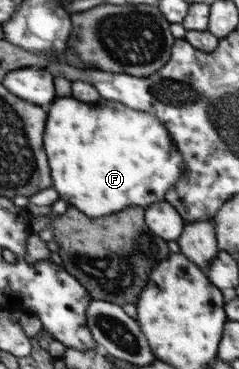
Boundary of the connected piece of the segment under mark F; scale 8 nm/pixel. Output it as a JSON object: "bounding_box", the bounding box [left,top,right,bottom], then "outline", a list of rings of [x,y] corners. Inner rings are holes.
{"bounding_box":[46,98,185,218],"outline":[[[58,98],[58,104],[54,104],[54,108],[50,108],[50,124],[46,124],[46,152],[50,152],[50,168],[54,168],[54,188],[62,200],[70,202],[72,206],[82,208],[82,212],[86,212],[86,216],[94,216],[94,218],[112,215],[112,212],[124,210],[126,206],[134,206],[134,204],[136,206],[148,206],[148,204],[154,204],[158,200],[164,202],[166,201],[164,192],[168,192],[168,188],[172,188],[174,182],[178,182],[181,176],[185,175],[184,160],[182,160],[177,146],[174,146],[172,138],[168,128],[149,112],[132,110],[132,108],[126,108],[124,104],[110,102],[104,98],[100,98],[98,102],[78,102],[74,98]]]}

